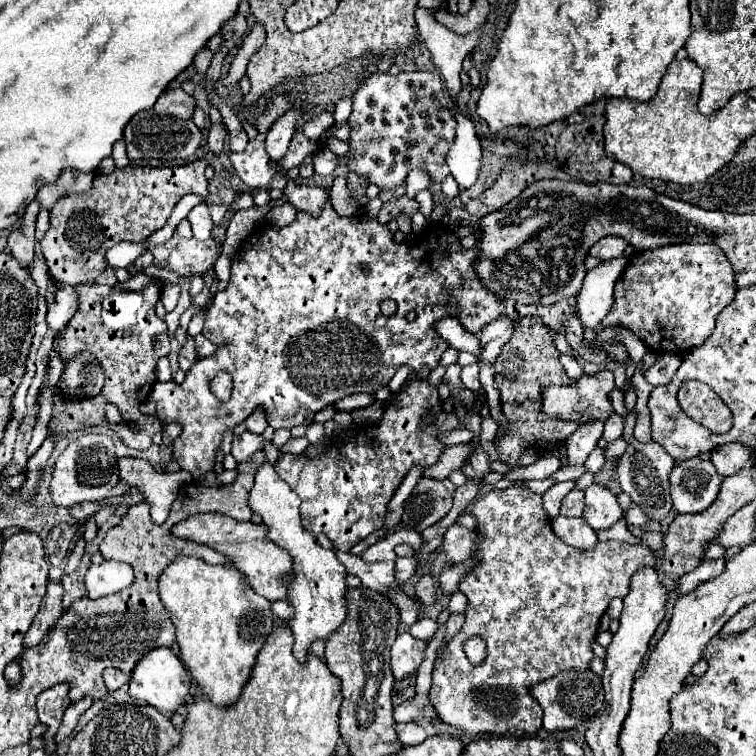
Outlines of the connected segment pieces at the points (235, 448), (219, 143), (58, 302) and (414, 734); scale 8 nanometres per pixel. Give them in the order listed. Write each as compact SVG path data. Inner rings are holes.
M243 432L241 436L233 438L231 454L237 462L245 462L253 452L263 450L263 448L265 448L265 438L263 436L253 434L253 432Z
M211 124L207 142L209 142L209 148L211 148L213 154L219 154L219 152L223 150L225 138L227 138L227 130L225 130L225 126L223 126L223 124Z
M61 288L55 294L55 302L47 306L47 324L53 330L61 330L73 318L79 308L79 296L75 288Z
M415 722L399 724L397 730L401 730L401 742L403 742L405 746L409 746L409 744L419 744L419 742L423 742L423 740L427 738L427 732L425 732L419 724L415 724Z

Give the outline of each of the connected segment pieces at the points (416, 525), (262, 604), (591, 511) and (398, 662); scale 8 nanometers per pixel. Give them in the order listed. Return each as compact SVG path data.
M421 478L405 502L403 522L415 532L433 526L451 510L455 490L451 480Z
M179 556L167 566L161 574L159 590L177 628L177 644L183 664L215 706L231 706L239 700L257 654L273 630L269 600L255 594L237 568L221 564L211 566L189 556Z
M591 484L585 490L583 518L593 530L603 530L611 528L615 522L623 518L623 508L619 506L615 494L609 492L605 486Z
M401 632L391 648L391 670L395 680L403 680L415 672L425 658L425 650L425 640L415 640L409 632Z

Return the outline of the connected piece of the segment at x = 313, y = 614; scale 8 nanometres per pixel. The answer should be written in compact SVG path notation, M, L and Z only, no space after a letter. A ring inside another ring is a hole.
M267 460L255 470L255 484L249 492L247 502L249 502L251 512L263 518L263 526L267 528L269 542L287 550L293 560L293 566L289 574L285 576L285 588L287 588L287 602L293 606L295 612L285 622L291 628L293 638L295 638L293 656L305 664L307 656L311 654L311 644L315 640L327 642L329 636L343 624L347 616L347 598L345 598L347 596L347 582L345 582L347 570L335 558L333 550L321 548L315 536L311 536L301 526L301 516L299 516L301 500L289 488L289 484L277 476L273 464L269 464Z

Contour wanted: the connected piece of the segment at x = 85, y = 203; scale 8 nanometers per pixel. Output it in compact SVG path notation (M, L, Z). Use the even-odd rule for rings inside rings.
M207 160L175 167L115 168L111 174L95 172L93 190L59 198L51 208L51 226L41 240L49 274L59 290L65 284L93 284L95 278L107 268L105 252L117 242L145 242L155 230L163 228L169 220L173 206L185 194L199 194L207 198ZM87 210L89 214L75 214Z

